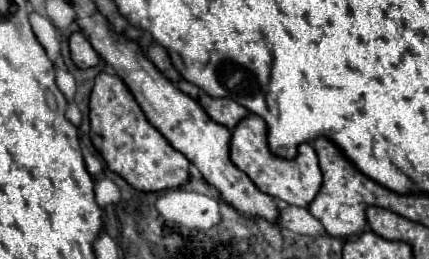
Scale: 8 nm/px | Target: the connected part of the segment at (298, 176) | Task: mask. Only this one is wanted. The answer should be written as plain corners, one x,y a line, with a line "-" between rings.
249,114
231,130
231,160
233,164
243,170
251,182
265,194
273,198
281,198
287,204
307,208
309,202
317,196
321,186
321,170
317,164
317,154
309,142
303,142
297,148
297,156
293,160
277,158
269,152
265,142
265,122
257,114

